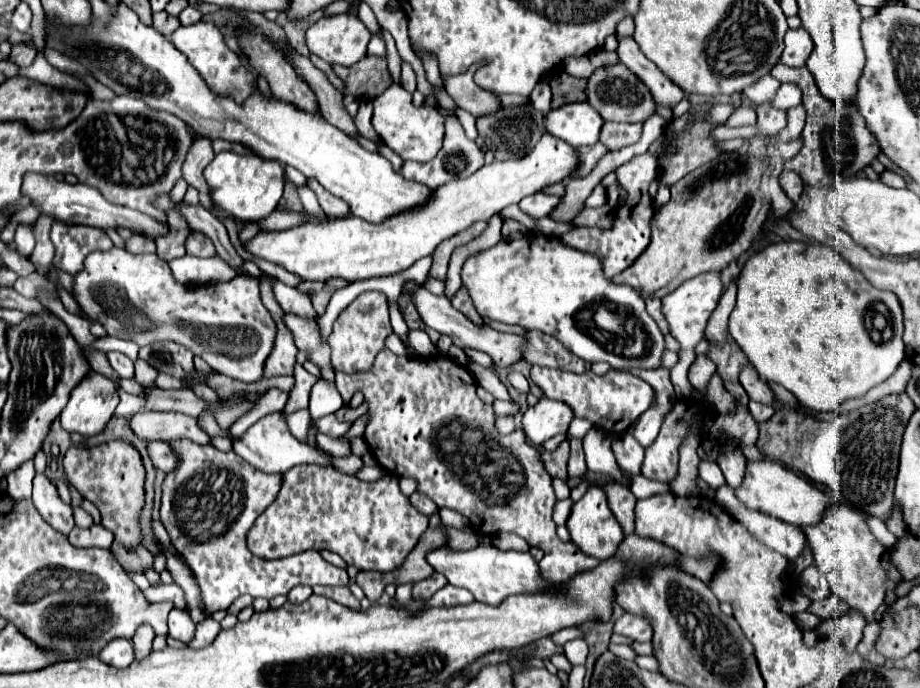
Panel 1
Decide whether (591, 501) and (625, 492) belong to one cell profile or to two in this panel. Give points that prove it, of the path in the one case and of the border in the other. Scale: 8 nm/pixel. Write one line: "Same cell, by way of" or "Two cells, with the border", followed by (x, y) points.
Two cells, with the border (602, 486), (607, 494), (609, 507), (626, 536)

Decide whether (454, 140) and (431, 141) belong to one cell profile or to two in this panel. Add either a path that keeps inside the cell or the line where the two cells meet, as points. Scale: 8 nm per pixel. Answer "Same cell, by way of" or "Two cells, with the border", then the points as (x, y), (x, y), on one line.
Two cells, with the border (404, 162), (410, 161), (428, 163), (431, 162), (437, 156), (437, 153), (439, 153), (443, 146), (446, 129), (446, 117)

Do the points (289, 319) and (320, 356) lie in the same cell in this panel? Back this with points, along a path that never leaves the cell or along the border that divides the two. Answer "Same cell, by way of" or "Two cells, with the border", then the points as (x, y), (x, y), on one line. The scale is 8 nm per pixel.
Same cell, by way of (307, 339)

